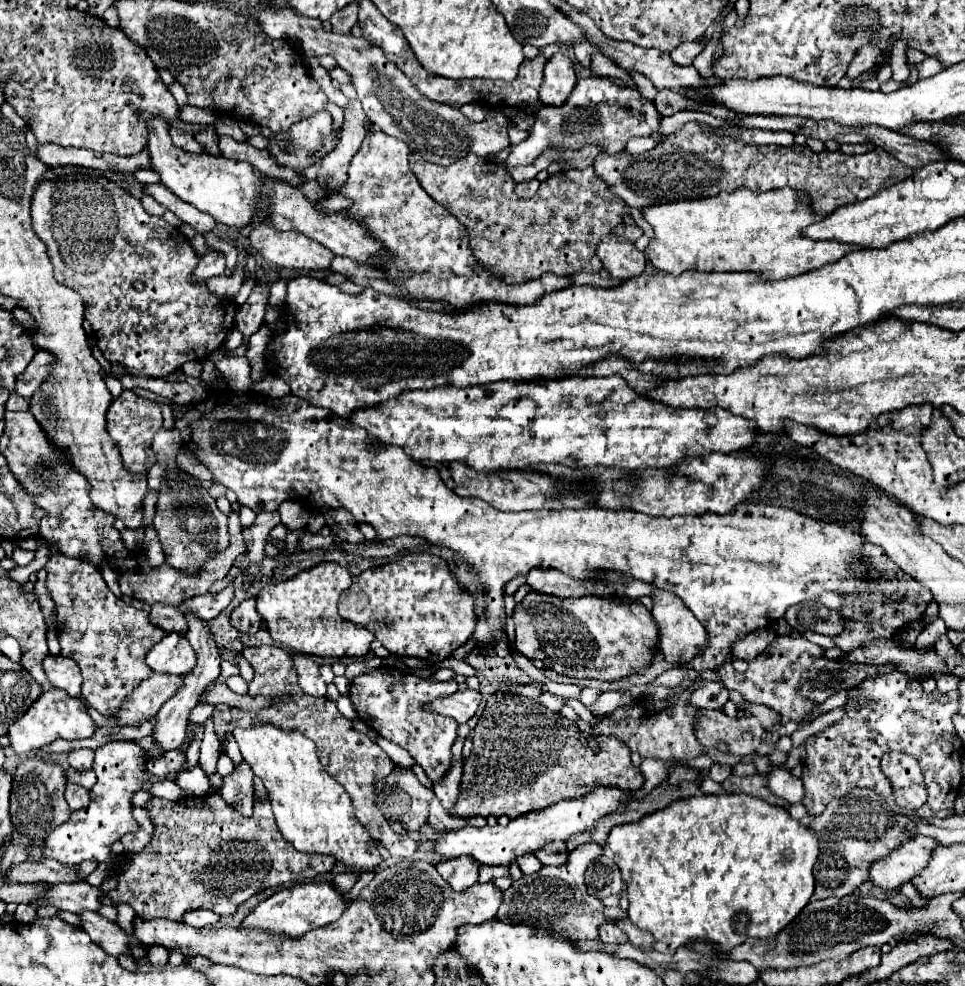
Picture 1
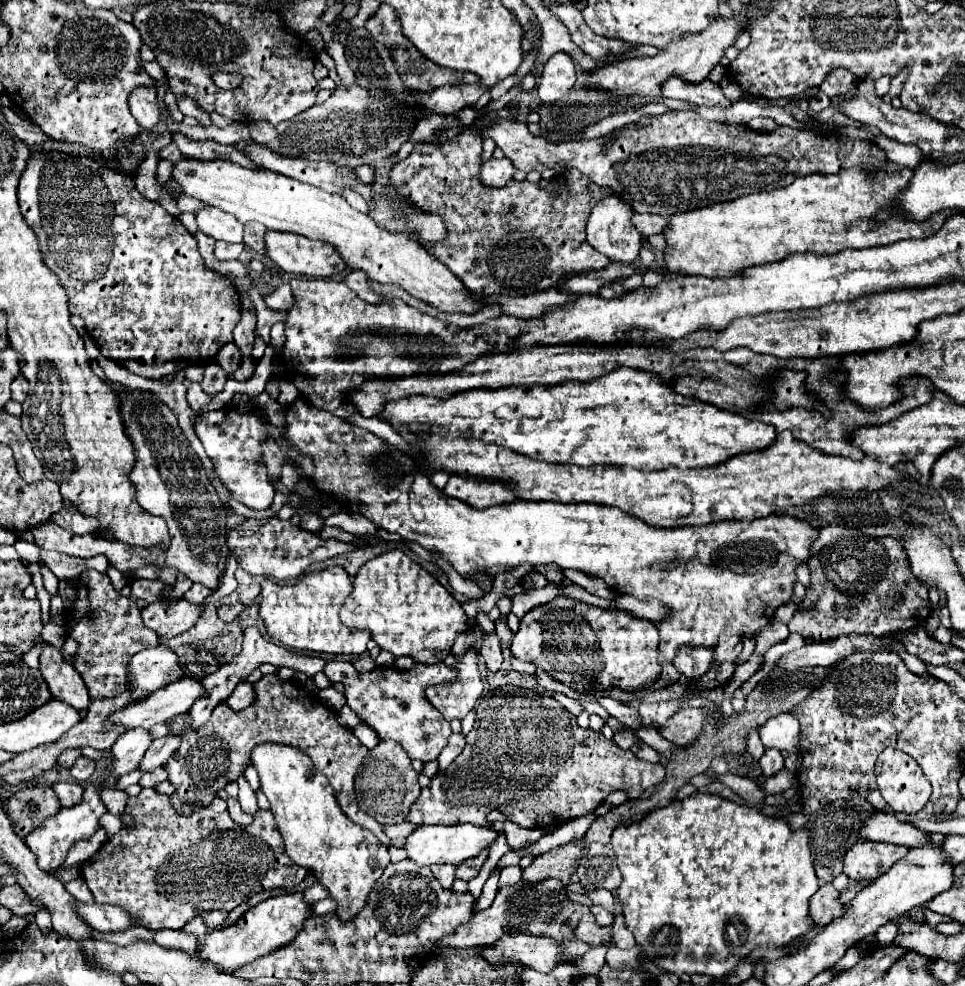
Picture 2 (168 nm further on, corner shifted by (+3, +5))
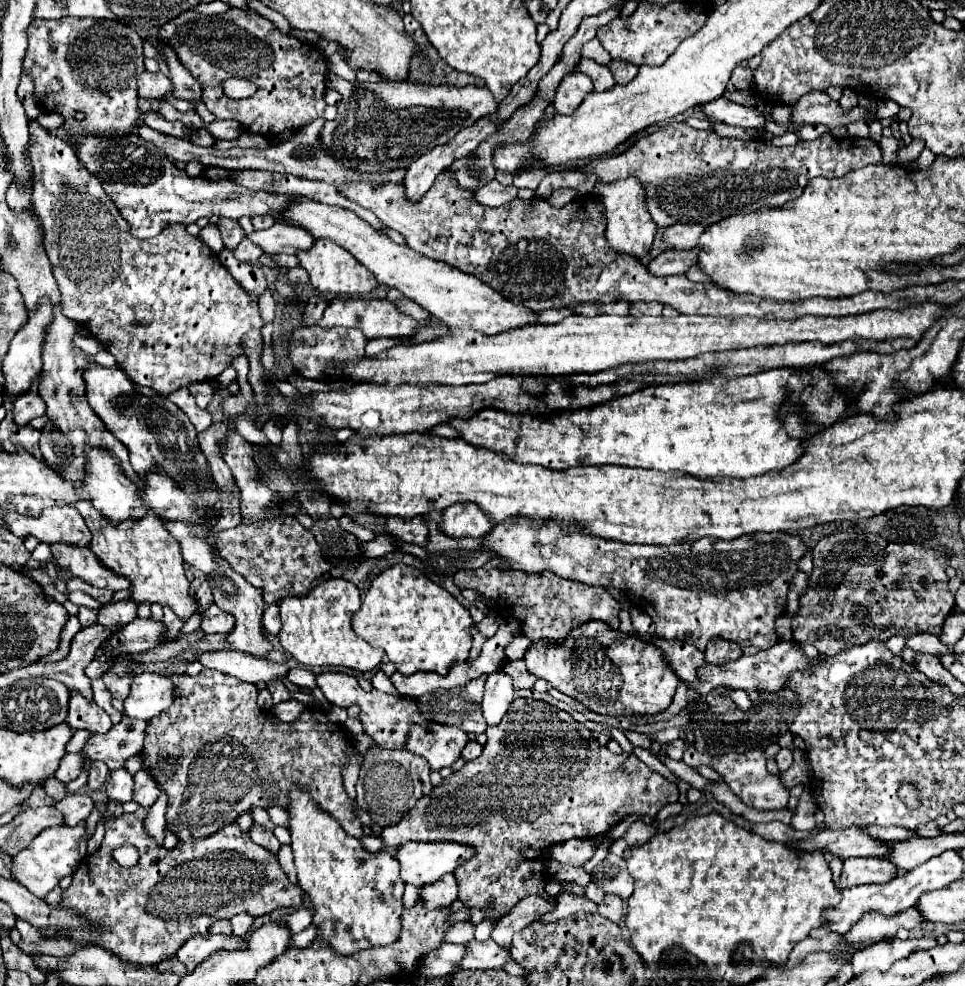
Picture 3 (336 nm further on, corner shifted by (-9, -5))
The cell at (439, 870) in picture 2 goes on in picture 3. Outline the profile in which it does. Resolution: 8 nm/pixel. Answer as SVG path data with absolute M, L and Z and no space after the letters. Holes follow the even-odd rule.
M453 873L443 875L435 883L423 887L421 899L425 901L427 907L443 907L451 905L457 899L457 879Z

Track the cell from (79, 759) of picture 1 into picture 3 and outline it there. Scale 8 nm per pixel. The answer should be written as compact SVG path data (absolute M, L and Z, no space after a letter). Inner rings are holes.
M67 753L67 755L61 759L61 763L59 763L57 771L55 771L55 777L57 777L59 781L63 781L63 783L69 783L69 781L73 781L73 779L77 779L77 777L81 775L81 769L83 769L83 759L81 759L81 755L79 755L79 753L77 753L77 755Z

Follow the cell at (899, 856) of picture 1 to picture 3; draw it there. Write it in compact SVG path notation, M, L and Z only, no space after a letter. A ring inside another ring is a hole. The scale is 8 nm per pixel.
M853 857L843 861L839 887L855 887L865 883L889 883L897 877L897 865L887 857Z

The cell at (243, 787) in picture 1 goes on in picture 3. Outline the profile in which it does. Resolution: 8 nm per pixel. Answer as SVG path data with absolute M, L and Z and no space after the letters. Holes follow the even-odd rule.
M253 823L253 825L251 825L251 829L249 829L249 837L251 837L255 843L259 843L259 845L267 847L267 849L269 849L269 851L273 851L273 853L277 853L277 851L279 851L279 847L281 847L281 843L279 843L279 839L273 835L273 831L263 829L263 827L261 827L261 825L257 825L257 823Z

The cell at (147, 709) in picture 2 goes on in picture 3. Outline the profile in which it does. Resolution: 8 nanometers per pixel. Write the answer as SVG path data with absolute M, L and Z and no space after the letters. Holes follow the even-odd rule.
M123 717L121 723L113 725L105 735L91 735L89 741L85 743L81 755L89 757L91 761L103 761L111 771L115 771L115 769L123 767L129 757L137 755L143 749L145 735L147 735L147 721L137 721L137 719Z

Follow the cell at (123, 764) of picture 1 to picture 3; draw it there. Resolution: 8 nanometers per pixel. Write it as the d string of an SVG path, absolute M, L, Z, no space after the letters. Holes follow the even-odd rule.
M85 821L77 823L75 827L69 825L59 825L59 827L49 827L45 831L41 831L31 845L25 851L19 851L15 855L15 865L13 865L13 877L23 883L33 895L37 897L45 897L57 883L61 877L75 873L77 863L81 861L81 853L79 853L79 843L85 837Z

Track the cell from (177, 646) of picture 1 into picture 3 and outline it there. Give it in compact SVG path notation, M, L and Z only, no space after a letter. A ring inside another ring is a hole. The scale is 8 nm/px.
M139 673L133 677L131 693L125 699L123 715L151 721L173 703L173 681L161 673Z

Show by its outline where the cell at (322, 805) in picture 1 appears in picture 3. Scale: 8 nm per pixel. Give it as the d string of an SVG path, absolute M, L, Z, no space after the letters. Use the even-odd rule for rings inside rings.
M305 787L289 789L287 813L297 879L313 903L313 923L321 929L319 939L325 939L339 955L393 943L399 937L399 915L403 907L403 881L397 857L385 849L375 853L363 849L361 839L347 835L345 829L313 801Z

